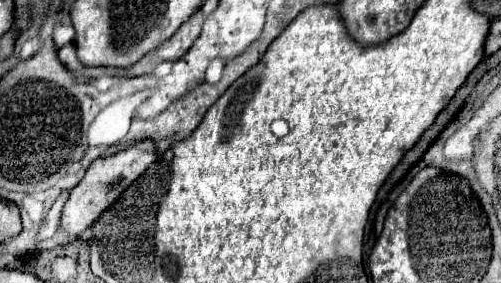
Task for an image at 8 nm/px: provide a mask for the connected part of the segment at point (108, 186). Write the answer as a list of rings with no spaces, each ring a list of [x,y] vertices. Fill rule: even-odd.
[[[151,142],[135,144],[127,150],[107,156],[107,158],[97,158],[89,166],[85,178],[69,192],[69,198],[67,198],[63,212],[61,212],[59,232],[67,234],[67,236],[81,236],[85,230],[91,228],[91,224],[95,224],[95,220],[99,220],[99,216],[107,210],[107,206],[115,204],[115,200],[123,194],[123,190],[129,184],[133,184],[155,160],[157,160],[157,154],[155,154],[155,148],[151,146]],[[115,194],[117,194],[117,198],[115,198]]]

